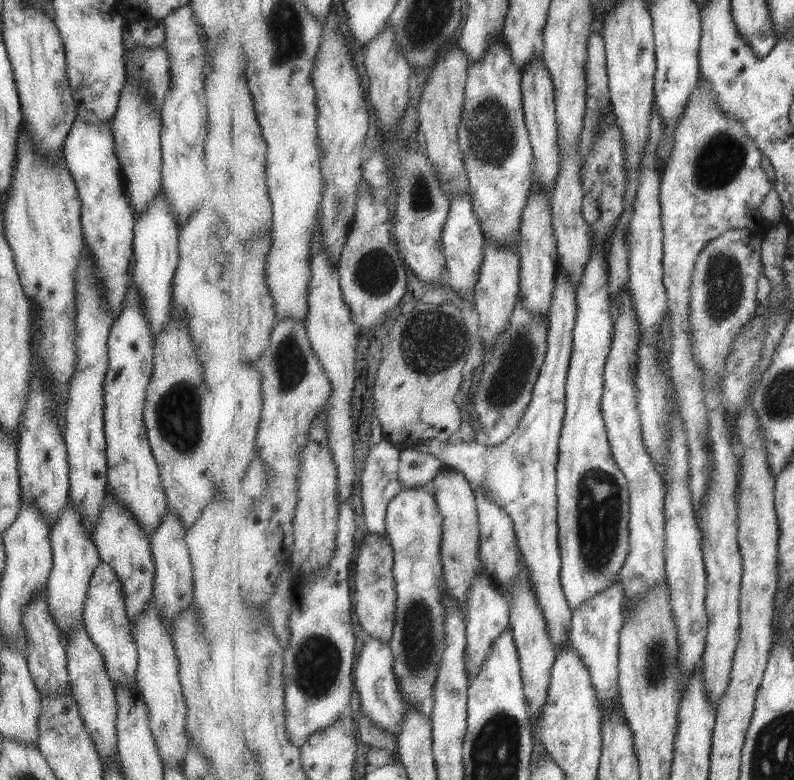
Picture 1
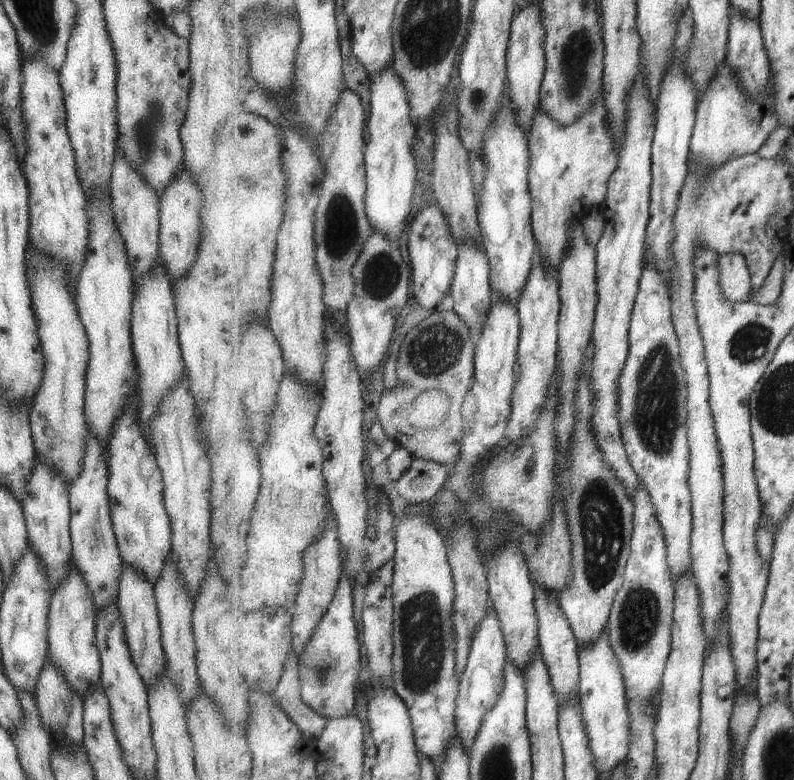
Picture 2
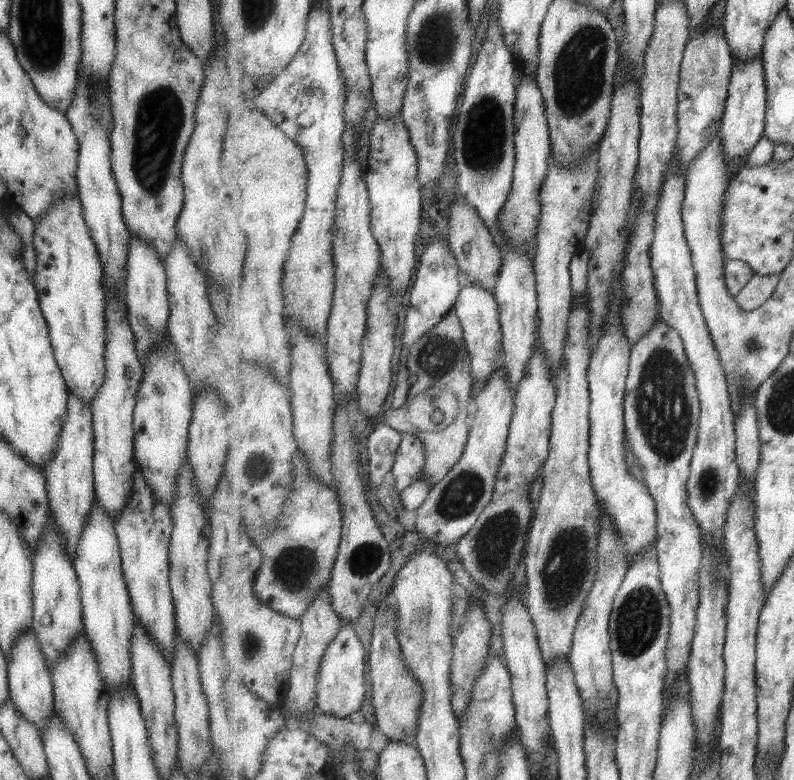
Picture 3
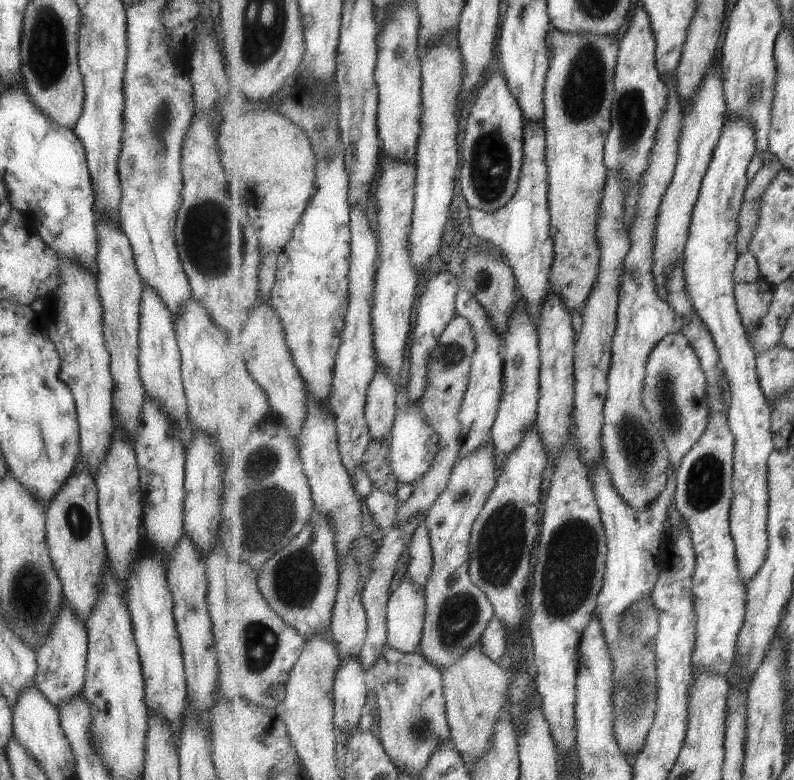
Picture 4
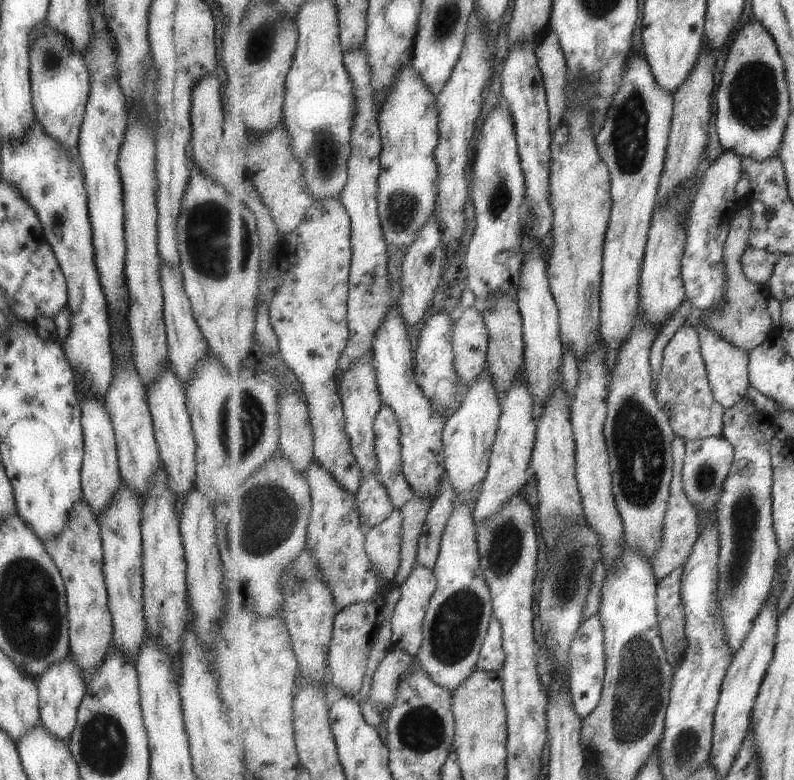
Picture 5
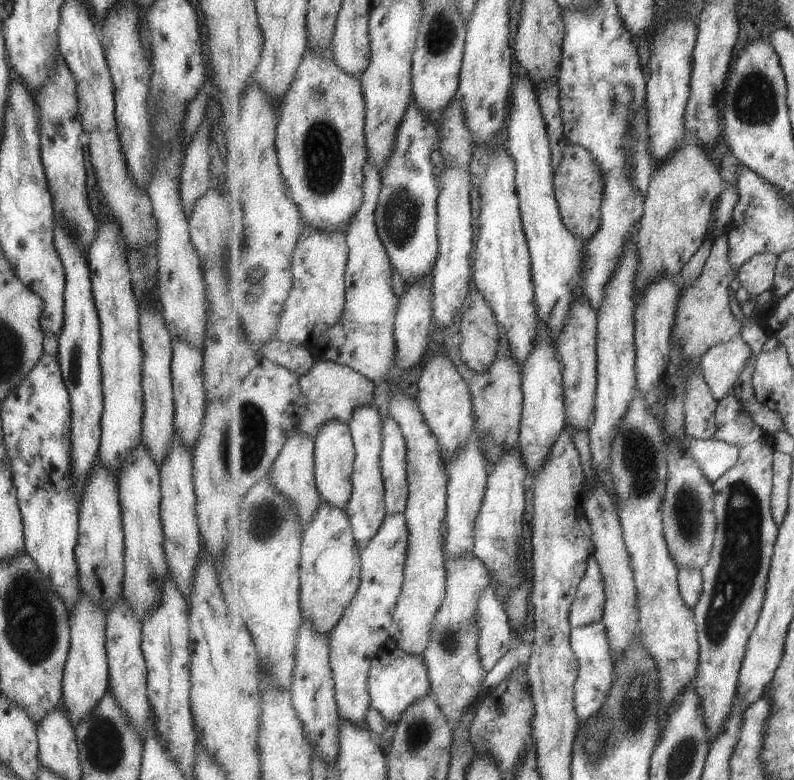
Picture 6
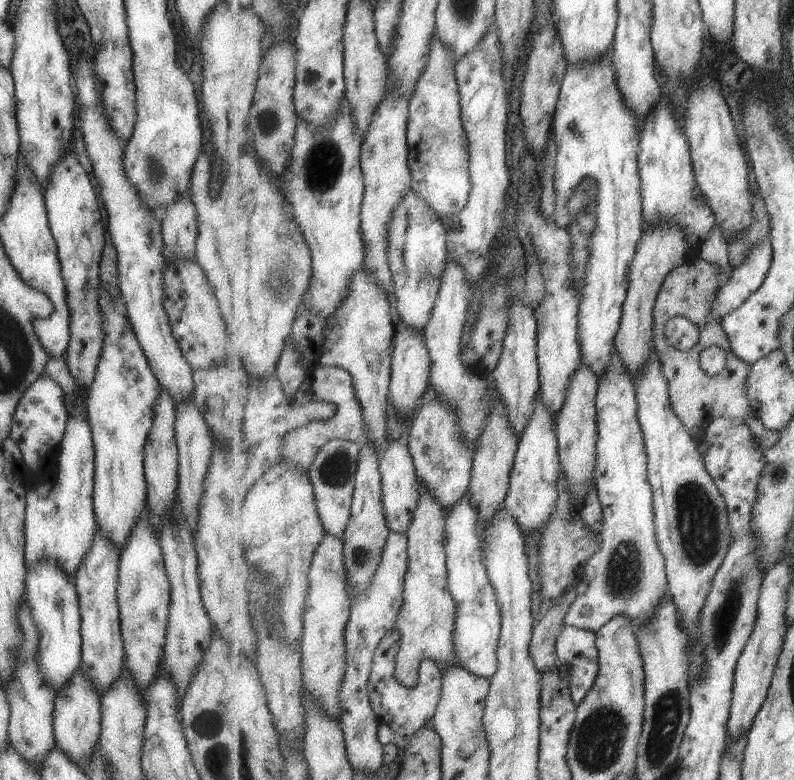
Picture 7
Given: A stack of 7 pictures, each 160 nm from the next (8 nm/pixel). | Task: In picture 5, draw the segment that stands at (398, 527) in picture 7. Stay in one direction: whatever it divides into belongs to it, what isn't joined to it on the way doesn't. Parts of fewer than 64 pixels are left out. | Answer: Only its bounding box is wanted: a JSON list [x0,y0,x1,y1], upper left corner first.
[376,404,415,509]

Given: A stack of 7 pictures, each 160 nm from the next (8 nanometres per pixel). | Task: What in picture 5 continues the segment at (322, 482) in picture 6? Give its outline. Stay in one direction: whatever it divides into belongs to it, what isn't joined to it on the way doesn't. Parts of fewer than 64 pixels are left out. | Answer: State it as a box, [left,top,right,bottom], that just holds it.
[269,199,362,495]

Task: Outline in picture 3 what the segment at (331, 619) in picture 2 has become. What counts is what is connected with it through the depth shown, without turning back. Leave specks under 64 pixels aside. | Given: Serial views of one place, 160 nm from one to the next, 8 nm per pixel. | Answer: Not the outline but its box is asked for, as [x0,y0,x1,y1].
[318,623,367,719]

